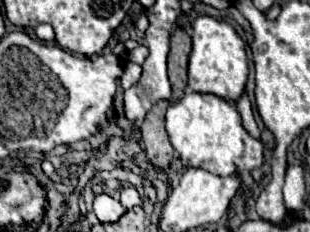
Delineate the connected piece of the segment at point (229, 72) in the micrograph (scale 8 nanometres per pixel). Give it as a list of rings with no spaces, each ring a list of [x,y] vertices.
[[[197,16],[193,24],[193,46],[197,48],[197,82],[189,82],[195,92],[211,92],[225,100],[237,100],[247,82],[247,54],[245,42],[239,38],[237,30],[211,16]]]

